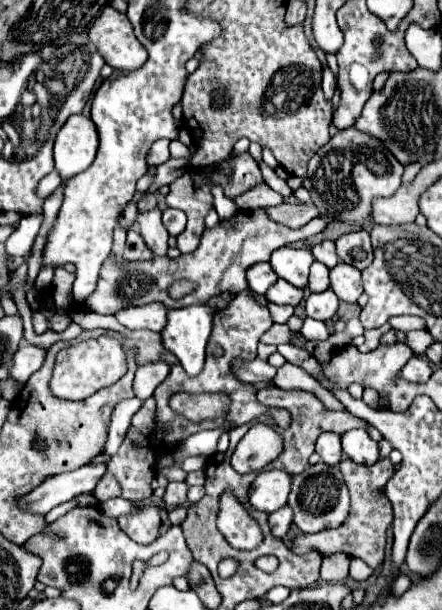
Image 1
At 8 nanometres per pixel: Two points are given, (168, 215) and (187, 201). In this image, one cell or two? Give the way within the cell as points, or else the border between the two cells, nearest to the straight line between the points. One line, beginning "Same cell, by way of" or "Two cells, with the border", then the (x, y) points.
Two cells, with the border (169, 207), (178, 208), (179, 210), (185, 212), (185, 214), (187, 215), (185, 231), (182, 234), (179, 234), (179, 236), (177, 237)

